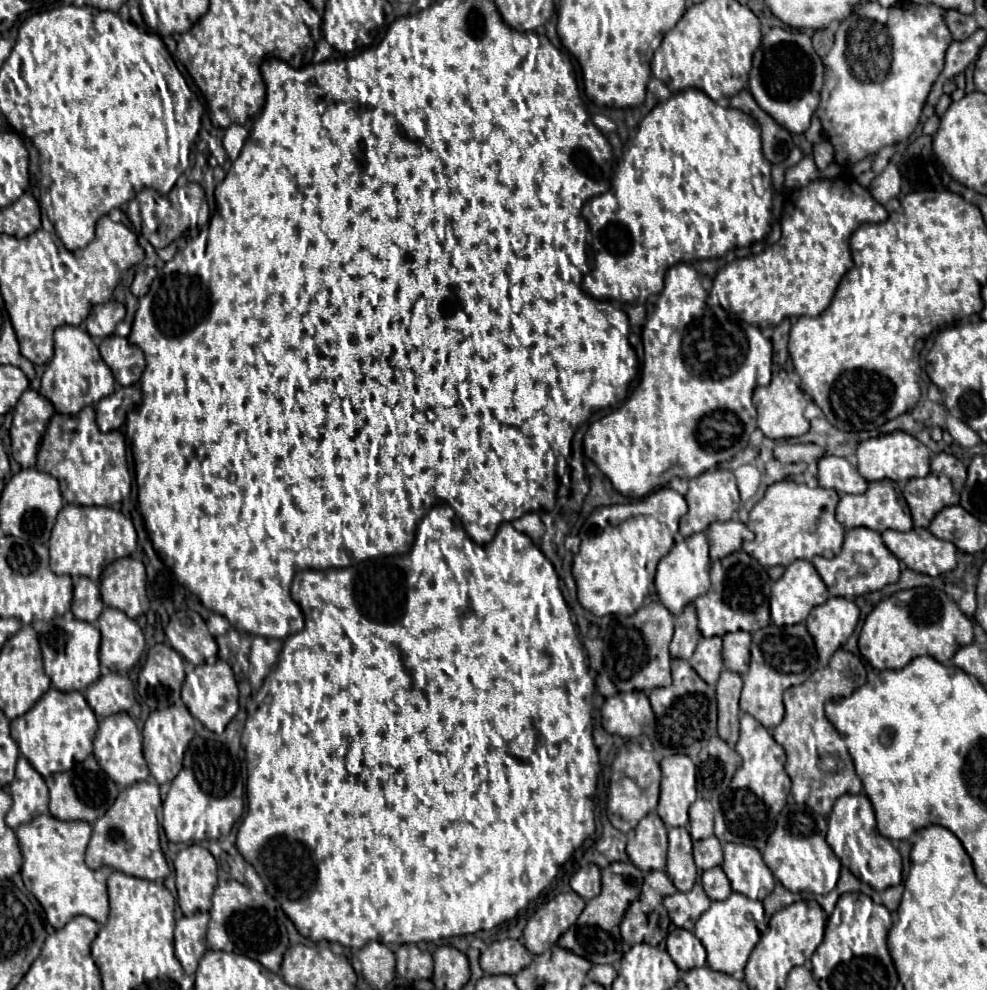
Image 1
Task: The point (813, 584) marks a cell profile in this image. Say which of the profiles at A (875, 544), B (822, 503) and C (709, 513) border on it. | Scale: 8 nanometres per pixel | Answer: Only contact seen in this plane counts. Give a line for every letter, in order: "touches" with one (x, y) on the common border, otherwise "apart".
A: touches (820, 577)
B: touches (796, 559)
C: apart

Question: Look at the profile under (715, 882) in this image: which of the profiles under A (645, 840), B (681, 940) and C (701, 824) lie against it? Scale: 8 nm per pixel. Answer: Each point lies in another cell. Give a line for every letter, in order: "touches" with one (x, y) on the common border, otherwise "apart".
A: apart
B: apart
C: apart

